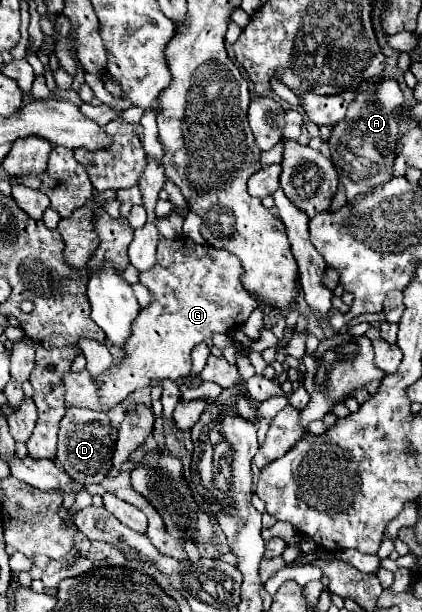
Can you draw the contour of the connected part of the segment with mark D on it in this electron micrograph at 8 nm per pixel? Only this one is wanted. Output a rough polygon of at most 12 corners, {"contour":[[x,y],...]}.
{"contour":[[68,409],[58,463],[80,485],[112,467],[116,429],[108,415]]}

